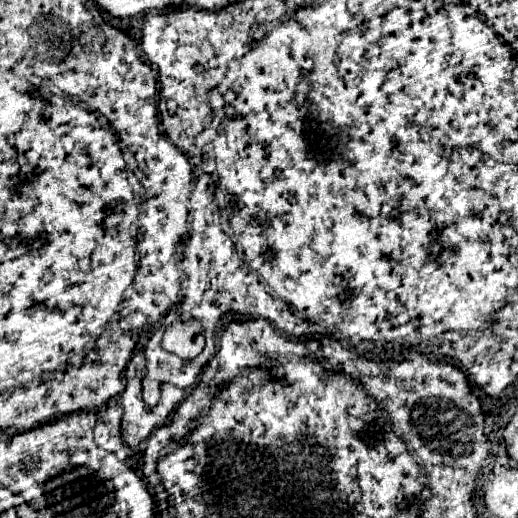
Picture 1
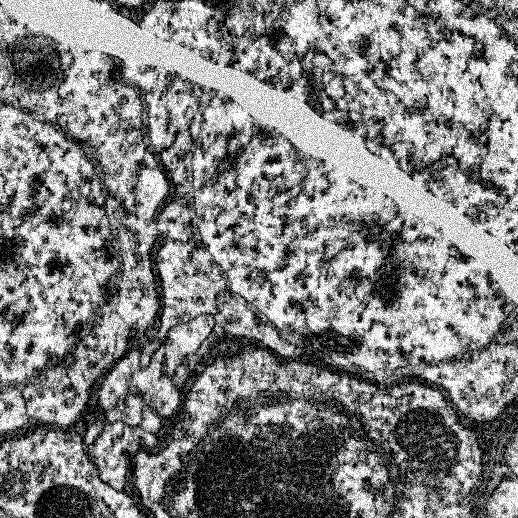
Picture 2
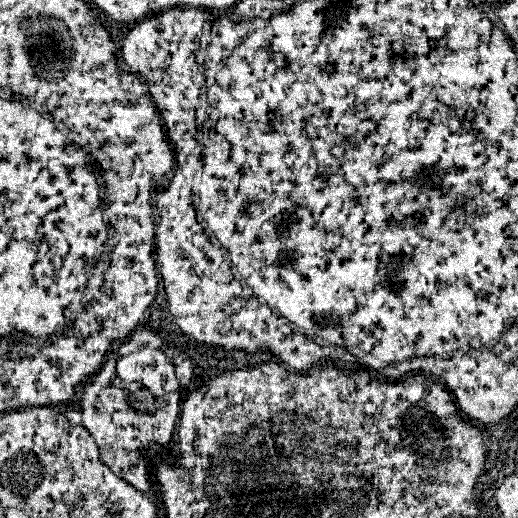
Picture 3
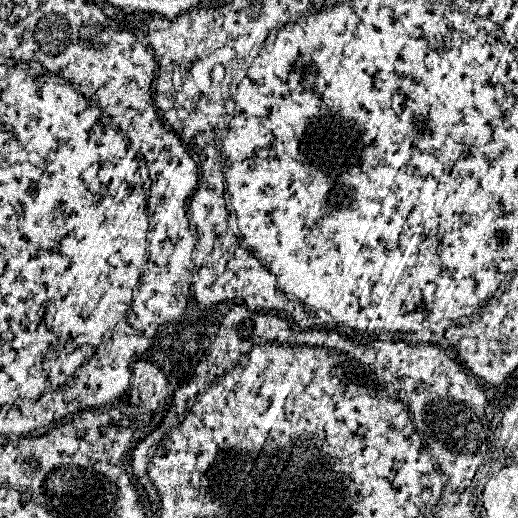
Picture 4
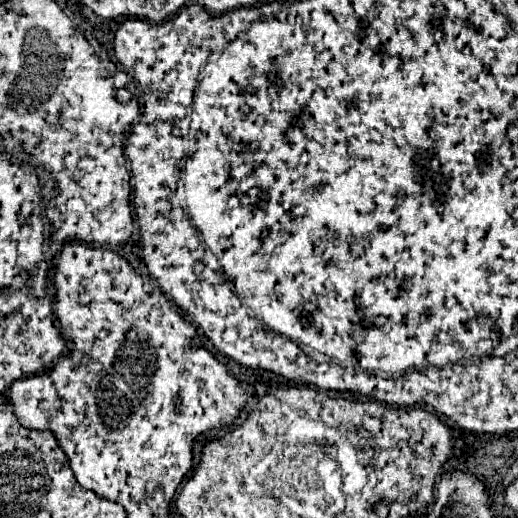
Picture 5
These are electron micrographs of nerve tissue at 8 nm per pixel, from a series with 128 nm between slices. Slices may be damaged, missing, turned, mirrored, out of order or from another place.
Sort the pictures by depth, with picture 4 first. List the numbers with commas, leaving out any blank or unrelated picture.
4, 1, 2, 3, 5

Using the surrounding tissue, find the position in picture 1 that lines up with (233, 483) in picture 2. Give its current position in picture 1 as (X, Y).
(239, 474)

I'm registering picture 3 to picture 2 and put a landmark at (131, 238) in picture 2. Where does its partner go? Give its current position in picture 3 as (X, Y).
(141, 222)

